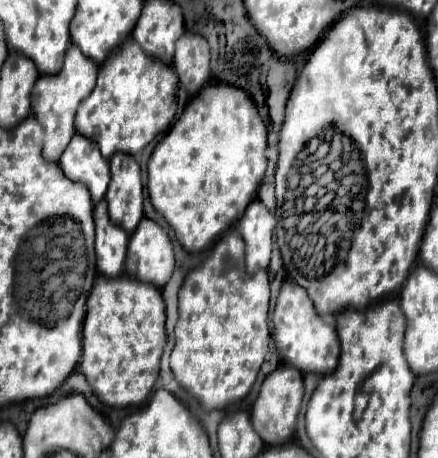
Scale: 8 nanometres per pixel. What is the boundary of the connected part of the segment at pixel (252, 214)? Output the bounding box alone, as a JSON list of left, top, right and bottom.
[239,199,277,275]

